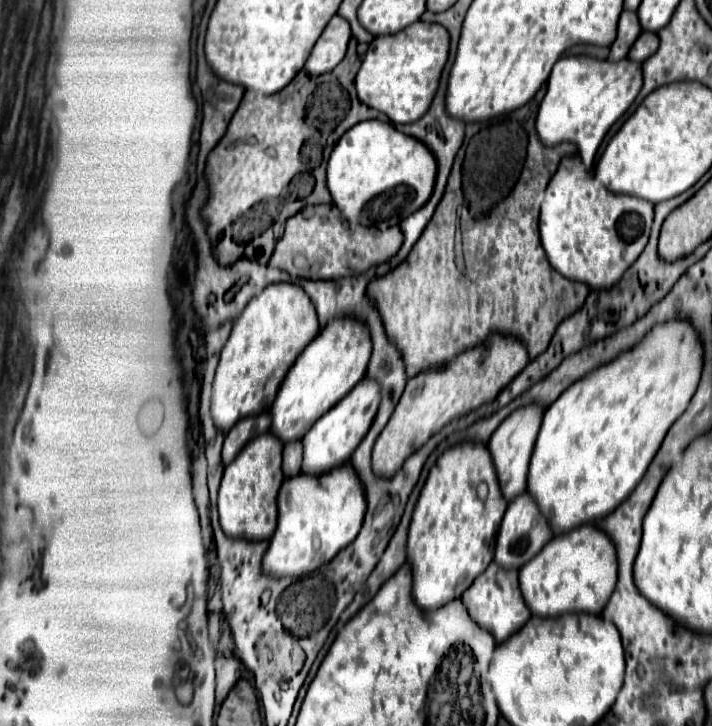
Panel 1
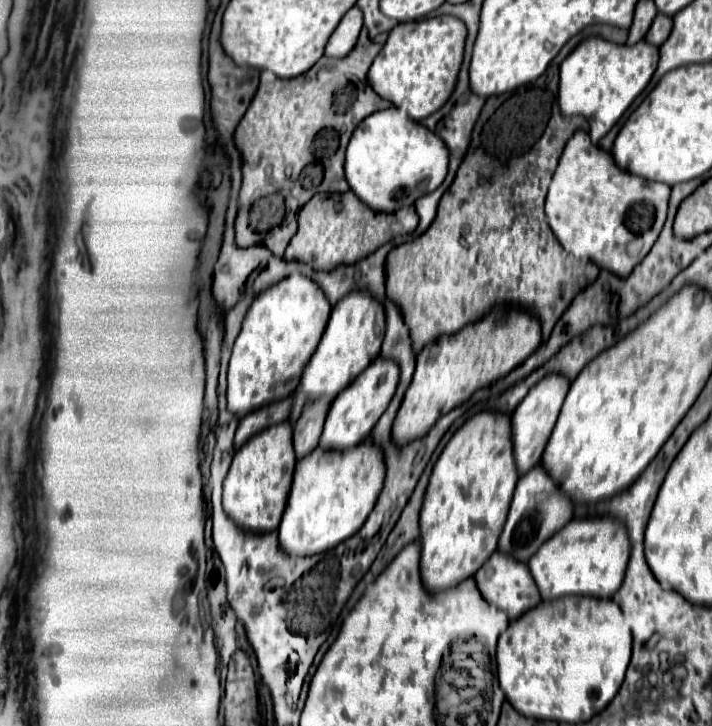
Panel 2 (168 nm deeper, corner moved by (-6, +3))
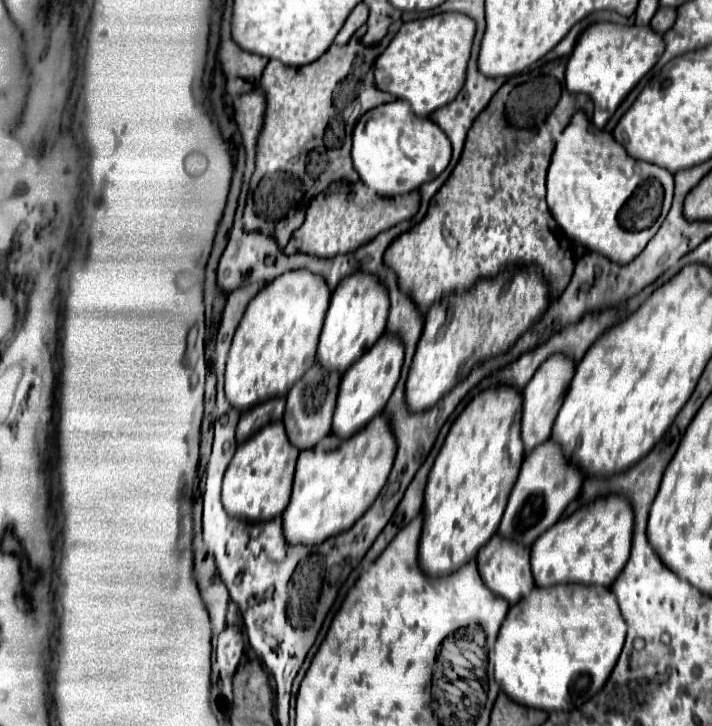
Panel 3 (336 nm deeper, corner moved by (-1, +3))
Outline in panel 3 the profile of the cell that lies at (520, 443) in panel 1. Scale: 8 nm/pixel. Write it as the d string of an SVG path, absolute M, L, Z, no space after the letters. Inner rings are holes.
M552 355L540 365L540 369L534 373L532 381L524 387L522 393L522 443L524 443L524 455L530 455L538 445L546 443L550 439L550 431L554 425L554 419L558 415L558 409L562 407L562 401L566 397L568 385L574 377L576 365L568 361L568 357Z

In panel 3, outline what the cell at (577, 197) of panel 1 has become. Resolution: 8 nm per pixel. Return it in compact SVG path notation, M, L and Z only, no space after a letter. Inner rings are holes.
M578 111L556 143L550 169L548 169L546 187L548 187L546 193L548 209L570 239L584 245L588 251L596 251L608 257L618 265L626 265L642 253L642 249L648 245L648 241L656 235L658 227L662 225L664 215L672 203L674 179L672 173L668 173L666 169L628 157L610 133L594 129L594 125L586 119L586 115ZM648 179L656 179L662 191L658 191L660 201L654 203L656 207L654 205L650 207L648 203L642 205L642 215L644 215L642 219L646 221L618 219L624 203L630 199L636 187ZM652 211L656 211L656 217L652 215ZM640 227L646 229L640 231Z

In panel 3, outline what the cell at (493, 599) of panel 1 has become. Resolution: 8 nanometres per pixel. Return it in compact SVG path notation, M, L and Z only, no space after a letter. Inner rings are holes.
M494 535L484 545L484 549L480 549L480 553L476 555L478 571L480 571L480 577L482 577L484 585L496 597L506 599L510 605L516 605L534 587L532 573L530 573L530 557L528 557L528 553L530 553L528 549L520 549L520 545L512 545L510 541L500 539L500 535Z

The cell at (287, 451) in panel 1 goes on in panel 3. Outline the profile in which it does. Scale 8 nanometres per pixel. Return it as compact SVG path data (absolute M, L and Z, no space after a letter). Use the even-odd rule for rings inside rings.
M318 363L308 369L308 373L290 389L286 399L286 413L284 413L284 427L290 443L298 449L310 449L320 439L324 439L330 433L332 413L336 405L336 393L338 393L340 375L338 373L326 373L320 369Z

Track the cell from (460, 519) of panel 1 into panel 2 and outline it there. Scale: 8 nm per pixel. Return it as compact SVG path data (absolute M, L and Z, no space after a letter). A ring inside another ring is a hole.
M481 411L455 431L433 467L421 509L421 577L429 591L445 591L467 577L473 577L497 551L497 541L505 525L517 479L517 465L513 465L513 441L509 441L509 417L501 417L501 413L493 411Z

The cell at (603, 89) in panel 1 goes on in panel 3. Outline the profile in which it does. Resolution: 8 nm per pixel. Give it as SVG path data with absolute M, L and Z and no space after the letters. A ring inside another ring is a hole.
M614 23L590 25L578 39L568 65L566 65L566 89L570 93L590 95L594 103L592 123L602 129L614 115L626 95L638 85L638 81L656 65L664 53L662 35L652 33L650 27L620 27Z

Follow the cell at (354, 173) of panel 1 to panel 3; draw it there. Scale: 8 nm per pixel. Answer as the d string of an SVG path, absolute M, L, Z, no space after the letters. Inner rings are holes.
M392 101L368 111L352 137L352 163L366 187L380 197L406 195L436 179L450 163L452 149L444 131L428 117L418 117L406 101Z

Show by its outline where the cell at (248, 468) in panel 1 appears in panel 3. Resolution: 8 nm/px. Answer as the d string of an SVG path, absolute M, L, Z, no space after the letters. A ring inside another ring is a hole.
M282 421L268 423L260 433L238 445L222 483L222 505L234 519L270 521L286 509L292 491L292 477L298 449L290 445Z

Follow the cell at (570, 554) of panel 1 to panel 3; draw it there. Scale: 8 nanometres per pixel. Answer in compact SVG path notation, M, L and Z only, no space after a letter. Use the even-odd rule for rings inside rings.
M624 497L596 499L580 507L570 517L558 521L530 549L530 565L538 587L560 583L584 583L610 587L630 557L632 543L632 509L624 505Z

